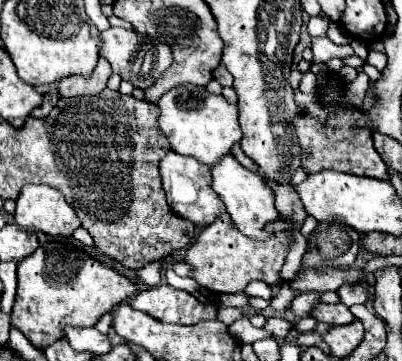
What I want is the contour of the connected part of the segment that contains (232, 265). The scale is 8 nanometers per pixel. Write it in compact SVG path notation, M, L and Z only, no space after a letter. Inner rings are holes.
M221 214L213 224L209 224L199 238L195 240L193 246L187 248L185 252L185 264L193 268L191 276L197 280L199 286L215 292L215 294L237 294L243 292L245 286L253 280L263 280L269 286L281 284L279 270L285 262L285 256L289 252L289 242L291 242L291 222L279 218L269 226L271 238L265 242L247 238L241 234L229 214Z

